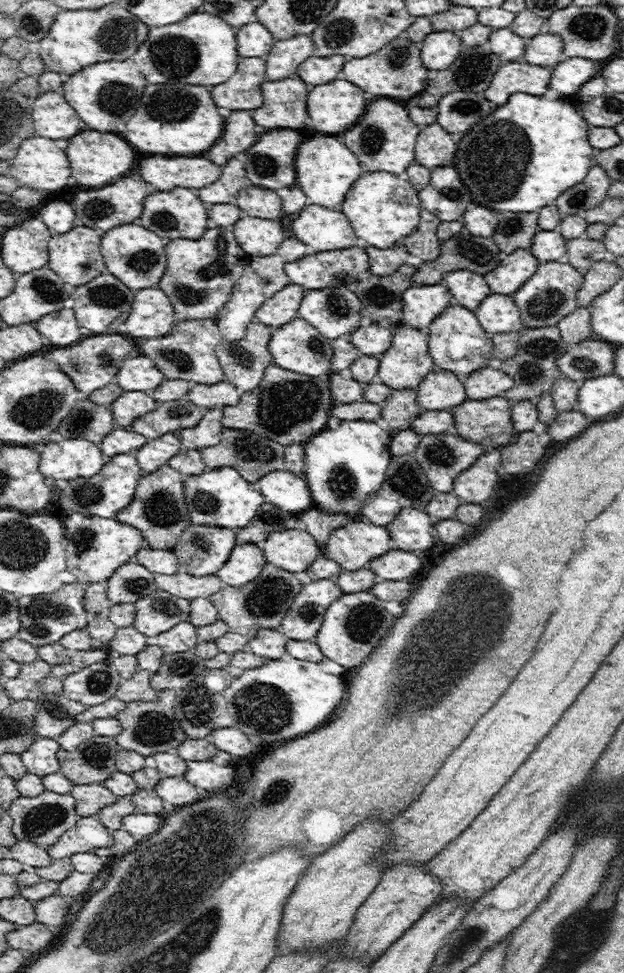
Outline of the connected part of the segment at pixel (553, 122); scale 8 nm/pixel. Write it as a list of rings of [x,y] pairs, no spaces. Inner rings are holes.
[[[517,92],[508,97],[507,103],[474,124],[465,133],[456,151],[456,168],[471,194],[473,205],[493,211],[529,213],[555,202],[567,189],[581,183],[593,165],[592,149],[588,136],[588,124],[579,108],[572,104],[547,100],[544,95],[534,96]]]

